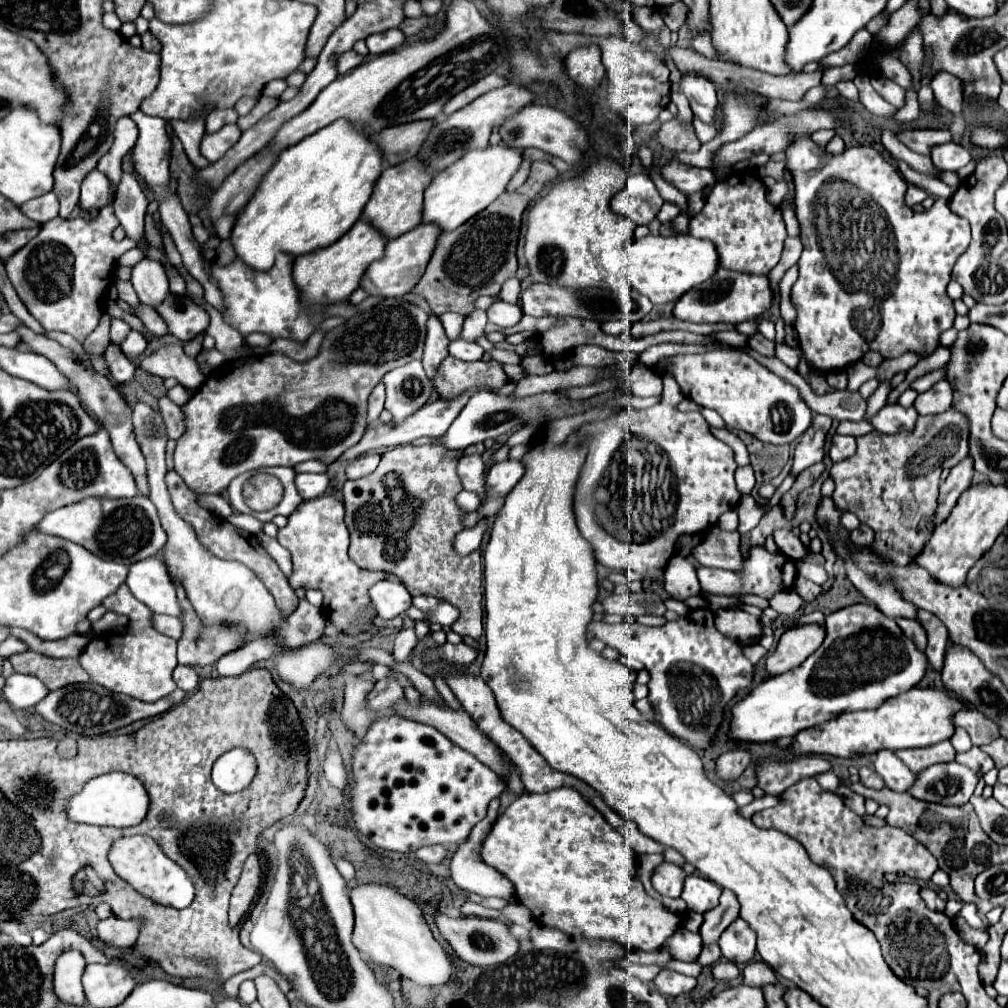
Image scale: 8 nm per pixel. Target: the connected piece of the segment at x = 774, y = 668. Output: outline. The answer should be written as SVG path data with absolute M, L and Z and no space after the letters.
M804 624L790 628L778 640L776 650L766 658L768 674L782 674L800 666L824 640L824 628L818 624Z

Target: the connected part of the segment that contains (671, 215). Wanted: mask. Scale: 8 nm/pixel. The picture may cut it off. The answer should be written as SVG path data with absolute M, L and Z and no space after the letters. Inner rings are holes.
M664 202L664 206L660 208L660 212L658 212L658 216L656 216L656 218L658 218L658 220L664 224L664 222L670 222L670 220L674 220L678 214L680 214L678 206Z

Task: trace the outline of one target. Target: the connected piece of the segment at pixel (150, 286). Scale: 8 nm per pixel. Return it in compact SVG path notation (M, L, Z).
M142 258L132 266L130 282L134 284L140 302L148 306L160 304L168 294L168 278L164 274L164 268L160 262L150 258Z

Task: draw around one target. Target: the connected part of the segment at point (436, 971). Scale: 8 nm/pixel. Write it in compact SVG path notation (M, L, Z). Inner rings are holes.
M360 884L350 888L350 902L354 908L354 946L374 964L396 968L402 976L422 986L446 984L452 974L452 962L434 940L420 906L402 896L396 888L384 884Z

